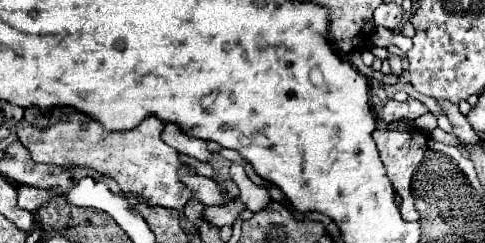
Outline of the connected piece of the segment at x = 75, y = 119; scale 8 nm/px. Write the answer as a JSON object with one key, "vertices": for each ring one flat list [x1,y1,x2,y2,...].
{"vertices":[[71,112,71,114,61,114,59,122,51,124,47,128,37,128,37,126,19,128,17,136,19,136,21,144,29,150,33,162,51,164,51,166,59,166,59,168,91,168,91,170,111,176,121,186,123,192,137,194,149,206,165,206,165,208,183,210,185,204,191,200,191,192,185,188,185,184,177,176,177,168,181,166,181,162,177,158,177,150,173,150,171,146,167,146,161,140,161,130,163,130,163,120,149,116,133,130,107,132,99,122,91,120,89,116,85,116,81,112]]}

